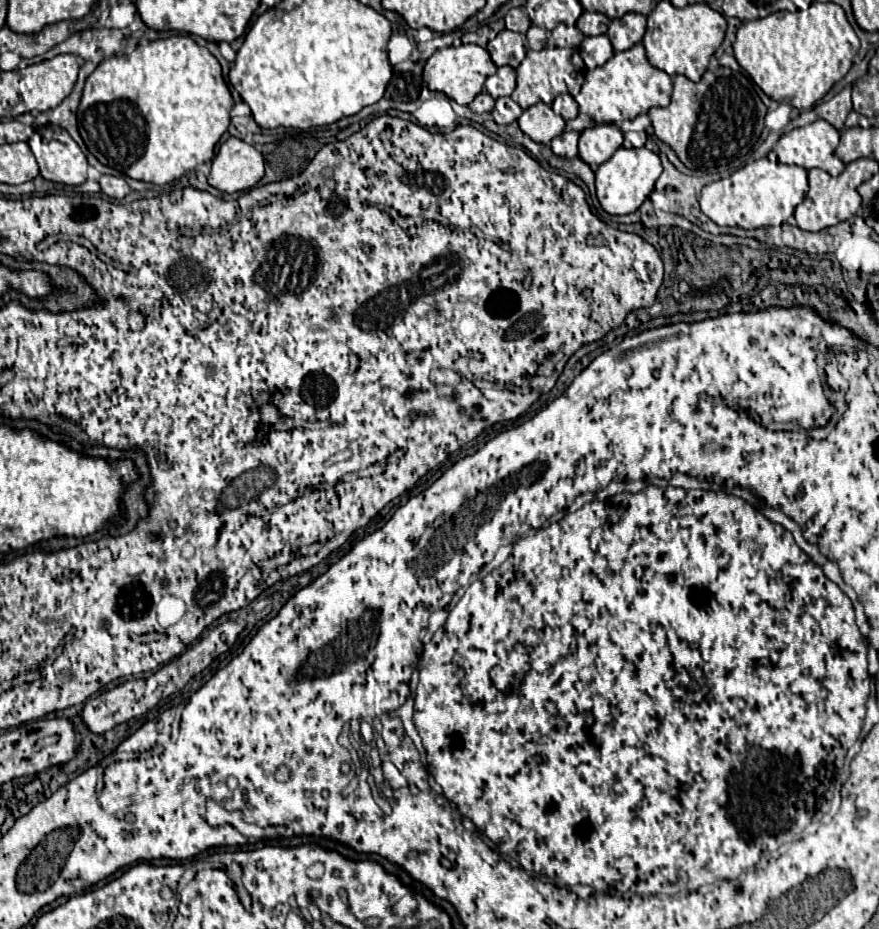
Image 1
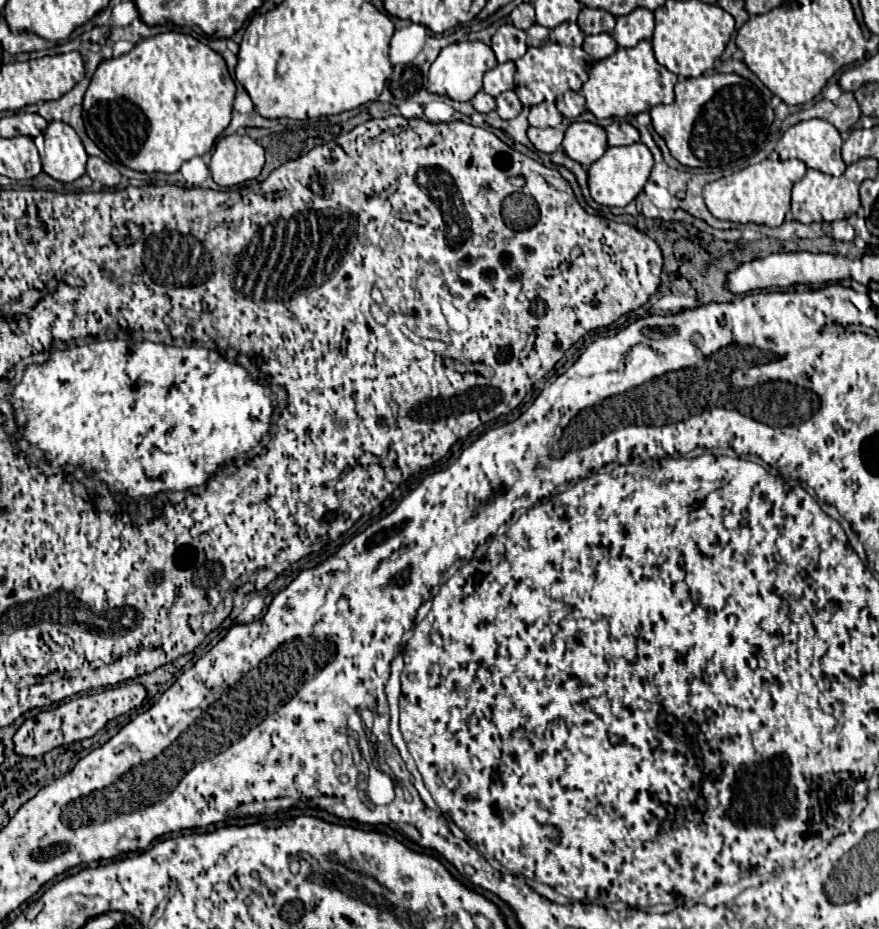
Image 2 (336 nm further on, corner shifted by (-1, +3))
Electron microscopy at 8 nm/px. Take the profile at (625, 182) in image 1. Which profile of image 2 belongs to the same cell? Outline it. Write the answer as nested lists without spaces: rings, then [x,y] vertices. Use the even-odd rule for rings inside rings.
[[[630,144],[630,146],[614,146],[604,152],[600,160],[596,160],[588,170],[588,186],[592,198],[602,206],[626,206],[630,204],[648,182],[650,170],[654,166],[652,152],[642,144]]]

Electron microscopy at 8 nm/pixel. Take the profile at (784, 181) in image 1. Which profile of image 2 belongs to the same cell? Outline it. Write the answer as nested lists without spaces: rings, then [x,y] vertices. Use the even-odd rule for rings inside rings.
[[[762,160],[754,166],[748,166],[740,172],[734,172],[726,178],[710,182],[704,186],[704,202],[710,214],[718,220],[730,222],[756,222],[766,226],[780,226],[786,212],[790,210],[790,190],[806,174],[806,164],[800,160]]]

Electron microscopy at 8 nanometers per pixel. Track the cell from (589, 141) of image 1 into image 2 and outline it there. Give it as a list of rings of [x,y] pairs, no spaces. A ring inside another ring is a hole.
[[[572,122],[564,136],[564,152],[588,168],[596,162],[608,148],[608,138],[602,126],[590,122]]]

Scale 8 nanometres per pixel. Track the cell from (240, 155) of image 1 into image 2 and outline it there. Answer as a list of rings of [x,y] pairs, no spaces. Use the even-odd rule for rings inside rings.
[[[224,136],[218,140],[210,174],[218,186],[234,186],[260,176],[264,166],[264,150],[250,136]]]

